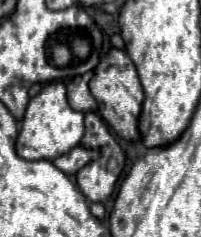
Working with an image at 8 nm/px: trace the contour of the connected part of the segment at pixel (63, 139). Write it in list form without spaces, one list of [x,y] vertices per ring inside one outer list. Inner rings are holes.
[[[50,82],[28,102],[16,140],[16,154],[26,160],[54,160],[78,146],[82,136],[84,114],[70,108],[66,100],[66,86],[62,82]]]

